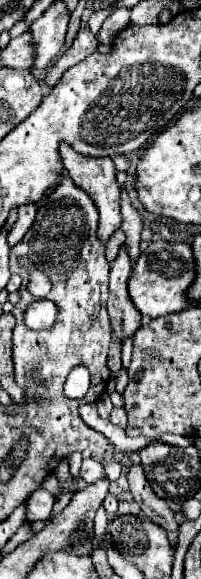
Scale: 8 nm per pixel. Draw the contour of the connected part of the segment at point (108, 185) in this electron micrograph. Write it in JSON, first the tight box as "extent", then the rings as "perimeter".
{"extent":[59,144,121,244],"perimeter":[[[63,144],[59,148],[59,152],[61,152],[65,170],[69,172],[73,184],[79,186],[83,192],[87,192],[89,198],[93,200],[93,204],[97,206],[97,212],[99,212],[99,230],[97,230],[99,242],[105,242],[107,244],[109,238],[113,236],[113,232],[117,232],[121,228],[121,206],[119,206],[121,188],[117,186],[117,180],[115,180],[113,160],[111,158],[87,158],[87,156],[81,156],[81,154],[77,154],[67,144]]]}

